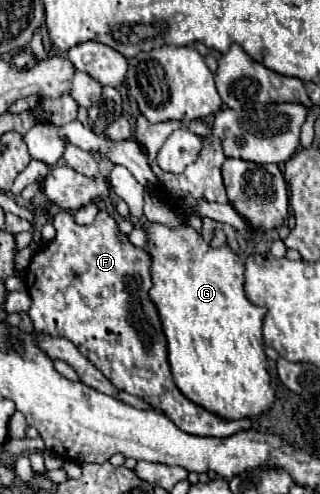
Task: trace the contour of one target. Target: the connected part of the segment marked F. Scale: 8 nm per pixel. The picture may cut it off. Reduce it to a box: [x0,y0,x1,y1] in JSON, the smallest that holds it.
[25,210,251,438]

